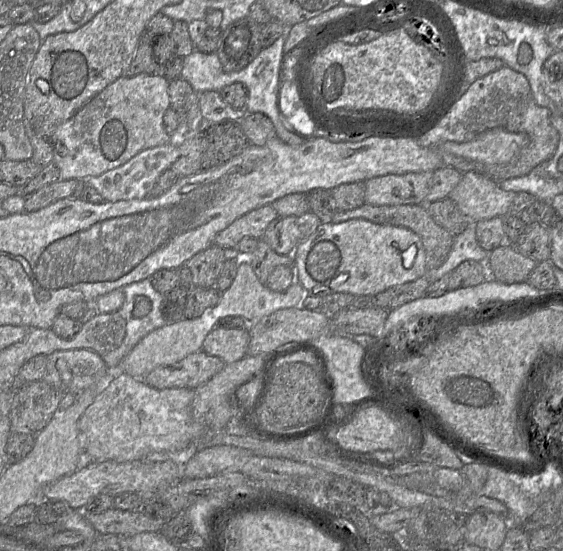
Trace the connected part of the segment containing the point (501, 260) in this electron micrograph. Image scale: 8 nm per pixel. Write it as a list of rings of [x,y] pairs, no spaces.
[[[507,242],[493,249],[488,255],[488,261],[495,280],[505,284],[527,281],[532,270],[539,263],[518,252],[513,244]]]

